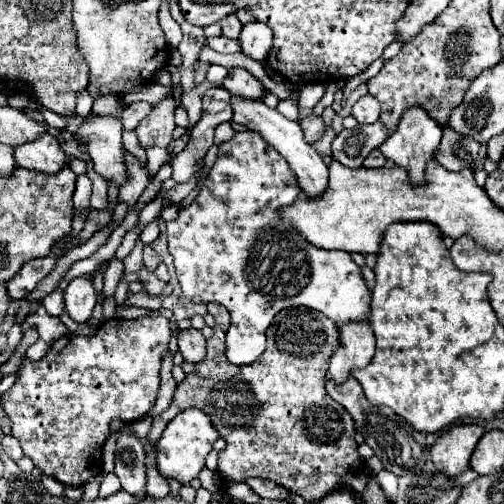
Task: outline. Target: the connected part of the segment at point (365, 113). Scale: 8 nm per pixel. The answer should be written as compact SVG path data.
M365 95L361 97L353 109L351 115L359 121L359 123L375 123L379 119L379 103L373 95Z

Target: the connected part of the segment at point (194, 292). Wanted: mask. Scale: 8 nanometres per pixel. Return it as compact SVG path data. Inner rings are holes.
M241 131L241 133L235 133L231 141L227 143L221 143L219 145L219 155L217 155L217 161L213 163L213 167L209 169L207 173L207 179L205 183L201 185L197 197L193 199L193 203L189 207L183 207L179 211L179 217L171 223L167 223L167 239L169 239L169 253L173 255L173 261L175 261L175 269L177 269L177 277L181 281L181 289L183 289L183 295L187 299L191 299L193 303L219 303L223 305L229 313L231 313L231 327L227 331L227 359L235 365L247 365L247 363L253 363L263 351L265 351L265 331L269 329L269 325L273 323L273 317L285 309L285 307L299 307L299 305L305 305L309 309L317 309L321 313L325 313L329 319L333 319L333 323L337 327L341 327L343 323L349 323L349 321L363 321L367 319L369 315L369 303L371 303L371 291L367 289L367 283L363 281L361 277L361 269L353 263L351 255L347 251L327 251L327 249L317 249L315 245L311 245L307 239L303 239L293 225L287 223L287 219L283 219L279 215L279 209L285 207L285 205L293 205L295 199L299 197L301 189L297 185L297 177L293 175L291 167L287 165L285 159L281 159L281 155L275 151L275 147L269 147L269 143L265 143L265 139L253 131Z

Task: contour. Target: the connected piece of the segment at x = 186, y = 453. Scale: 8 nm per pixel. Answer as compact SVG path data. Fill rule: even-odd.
M185 409L183 413L179 413L177 417L173 417L159 443L157 443L157 465L159 465L159 473L167 479L175 479L179 483L189 483L191 479L195 479L199 475L199 471L205 467L205 459L213 449L215 439L219 437L217 429L213 427L211 419L201 413L199 409Z

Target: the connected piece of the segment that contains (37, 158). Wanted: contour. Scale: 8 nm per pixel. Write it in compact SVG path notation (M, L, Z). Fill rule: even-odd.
M45 133L41 139L33 139L33 143L13 147L13 157L19 167L41 173L57 173L67 163L67 157L59 145L61 143L51 133Z

